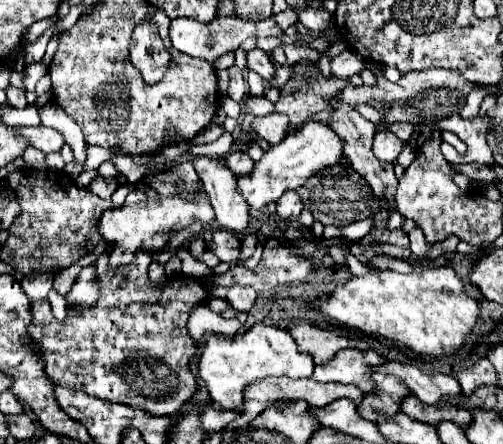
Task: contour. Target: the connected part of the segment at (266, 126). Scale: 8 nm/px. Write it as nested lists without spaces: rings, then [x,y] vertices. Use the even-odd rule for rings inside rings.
[[[274,111],[274,113],[266,115],[266,117],[256,117],[252,121],[252,129],[262,139],[266,139],[270,145],[278,145],[288,135],[288,117],[280,115],[278,111]]]

